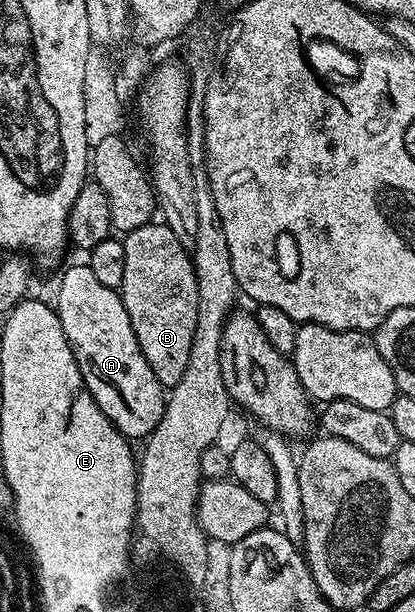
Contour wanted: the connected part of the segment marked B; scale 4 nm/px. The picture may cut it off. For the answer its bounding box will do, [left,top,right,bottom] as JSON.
[120,222,198,390]

